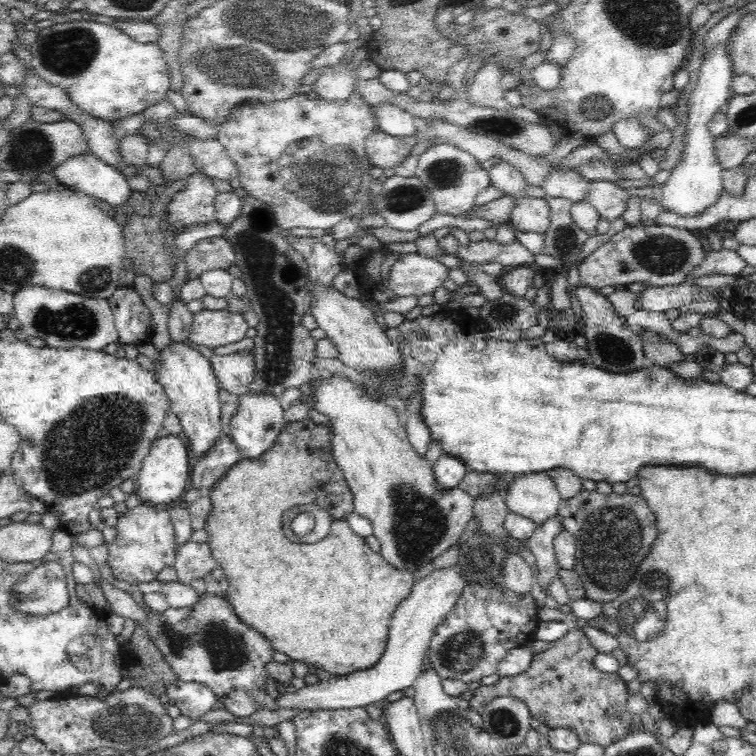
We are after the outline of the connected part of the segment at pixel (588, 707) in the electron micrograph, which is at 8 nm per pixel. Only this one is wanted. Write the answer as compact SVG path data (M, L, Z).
M566 634L556 642L548 643L546 650L537 653L532 658L532 664L528 670L516 677L500 677L500 680L492 686L480 686L468 694L469 706L481 714L481 710L493 698L509 696L522 700L527 704L530 714L541 724L546 724L550 729L570 728L579 737L581 744L598 744L604 748L624 740L630 736L632 728L632 713L628 711L627 700L629 693L627 683L618 674L603 673L601 666L597 665L600 653L588 640L588 636L574 636Z

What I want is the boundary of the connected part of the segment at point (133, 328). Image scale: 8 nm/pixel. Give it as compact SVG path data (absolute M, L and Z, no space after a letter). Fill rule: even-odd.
M133 285L119 286L107 300L113 312L120 345L137 347L150 342L153 336L150 331L152 314Z

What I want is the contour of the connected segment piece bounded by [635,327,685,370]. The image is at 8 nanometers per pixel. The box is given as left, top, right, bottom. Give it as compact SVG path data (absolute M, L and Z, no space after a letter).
M636 327L635 333L638 333L642 339L644 351L642 367L647 368L650 365L656 365L671 370L672 365L685 361L684 354L676 347L676 344L672 341L666 343L660 333L642 327Z

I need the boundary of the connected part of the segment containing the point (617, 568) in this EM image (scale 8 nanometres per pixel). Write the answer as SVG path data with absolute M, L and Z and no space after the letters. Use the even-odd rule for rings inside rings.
M580 490L576 496L562 500L559 504L558 519L562 528L571 532L576 539L576 564L574 570L581 576L588 600L606 604L623 594L627 584L634 578L638 565L646 558L654 539L658 536L655 514L647 500L640 495L627 492L602 494L596 491Z

